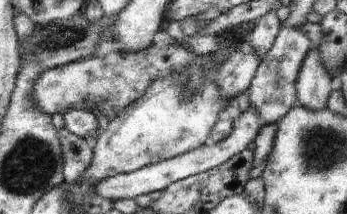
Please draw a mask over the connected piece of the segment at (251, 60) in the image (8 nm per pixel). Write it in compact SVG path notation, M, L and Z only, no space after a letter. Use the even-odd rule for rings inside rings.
M248 41L241 43L219 72L213 74L222 95L232 100L237 94L249 90L261 62L262 58L255 47Z

